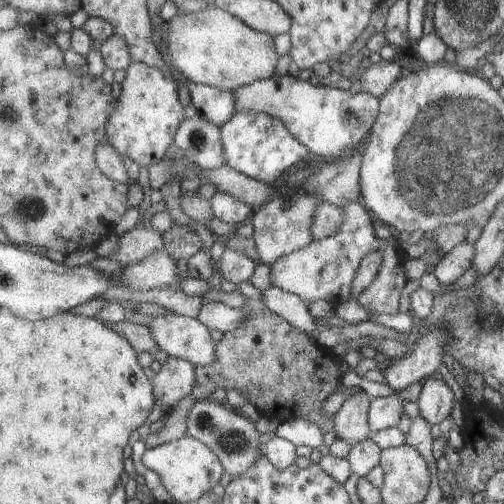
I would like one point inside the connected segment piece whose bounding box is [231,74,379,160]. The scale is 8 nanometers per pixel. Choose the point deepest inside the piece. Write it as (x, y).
(330, 122)

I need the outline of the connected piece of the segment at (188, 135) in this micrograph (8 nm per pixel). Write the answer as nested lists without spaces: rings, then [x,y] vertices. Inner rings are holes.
[[[195,112],[180,125],[175,146],[204,171],[227,164],[220,129]]]

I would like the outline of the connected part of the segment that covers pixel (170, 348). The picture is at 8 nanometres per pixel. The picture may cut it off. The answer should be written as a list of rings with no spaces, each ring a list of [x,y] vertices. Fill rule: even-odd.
[[[168,311],[154,318],[149,327],[161,350],[166,351],[169,355],[188,359],[197,367],[209,365],[214,360],[216,345],[212,341],[212,336],[215,334],[210,332],[199,318]]]

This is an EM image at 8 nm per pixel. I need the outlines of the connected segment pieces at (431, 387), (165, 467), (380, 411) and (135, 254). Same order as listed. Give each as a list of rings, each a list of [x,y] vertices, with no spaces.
[[[438,375],[425,378],[418,398],[419,414],[428,424],[440,424],[452,414],[454,402],[460,393],[455,392],[444,383]]]
[[[190,434],[154,449],[148,448],[143,460],[148,468],[160,476],[162,484],[179,503],[198,502],[206,492],[219,484],[224,474],[222,462],[215,451]]]
[[[399,395],[371,398],[367,412],[369,427],[372,431],[381,431],[396,427],[404,413],[404,400]]]
[[[136,226],[120,238],[119,250],[108,258],[125,266],[142,262],[147,256],[165,248],[166,242],[162,238],[162,233],[146,226]]]

